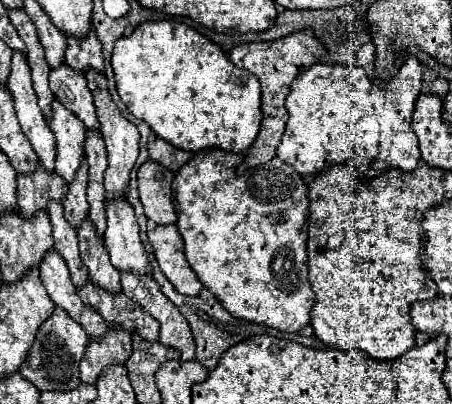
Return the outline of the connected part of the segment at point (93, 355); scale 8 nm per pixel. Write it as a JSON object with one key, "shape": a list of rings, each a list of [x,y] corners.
{"shape":[[[108,330],[100,340],[90,340],[80,362],[80,380],[96,384],[102,370],[112,364],[126,364],[132,354],[132,338],[124,330]]]}

